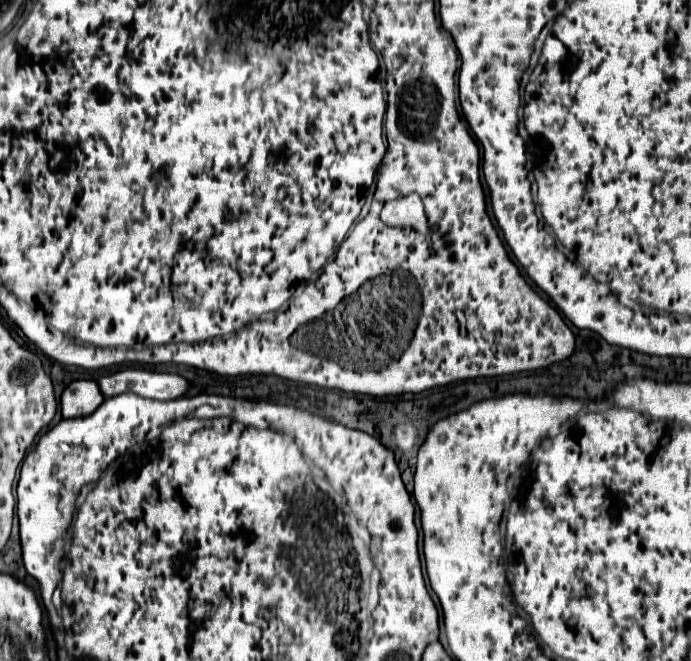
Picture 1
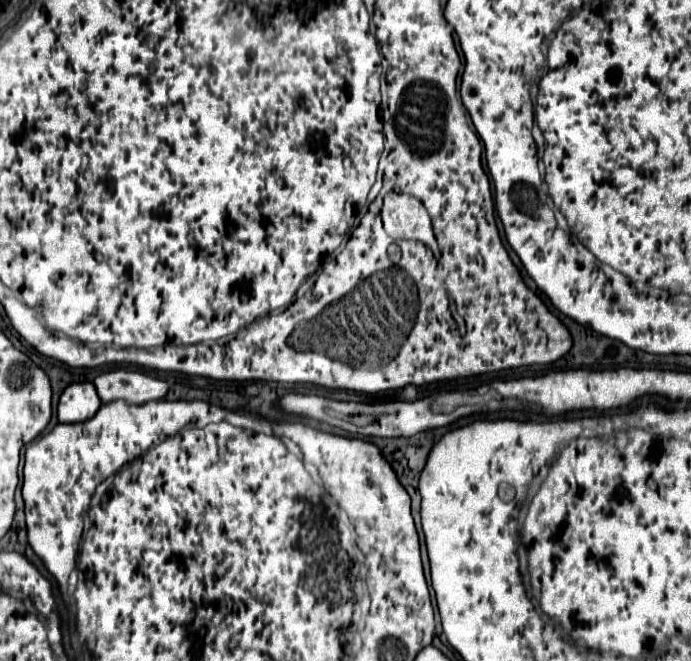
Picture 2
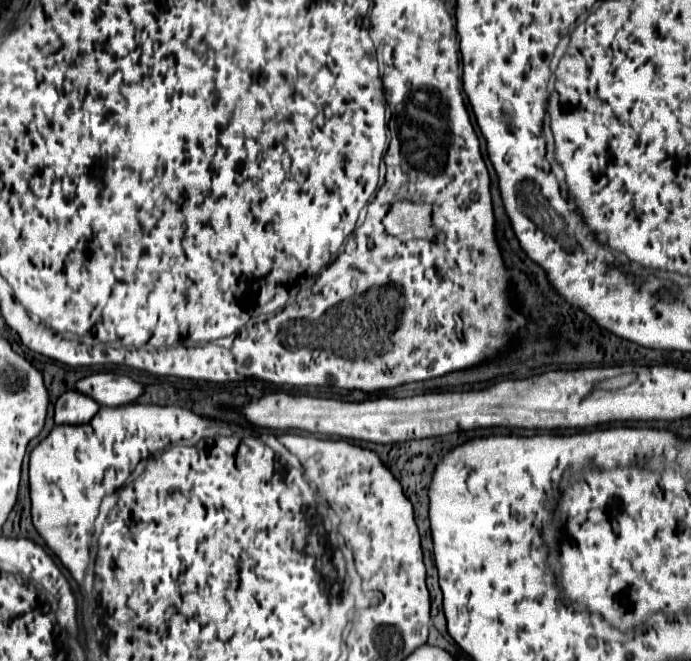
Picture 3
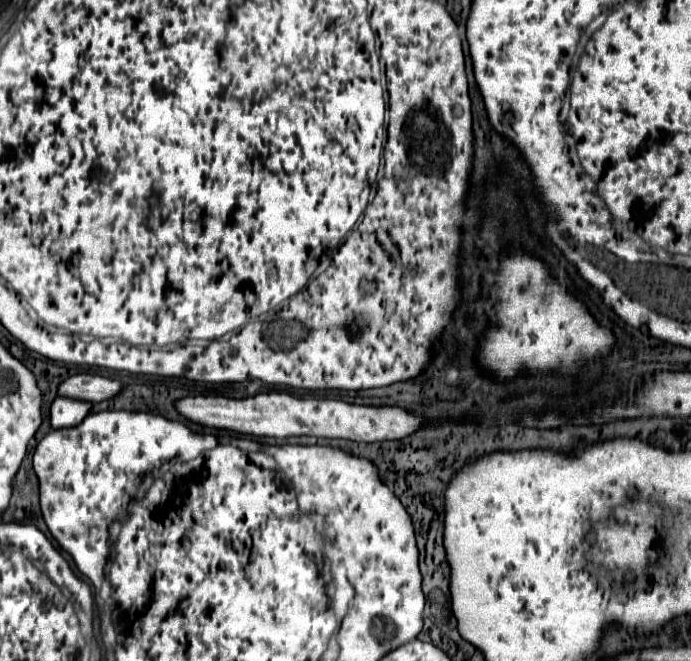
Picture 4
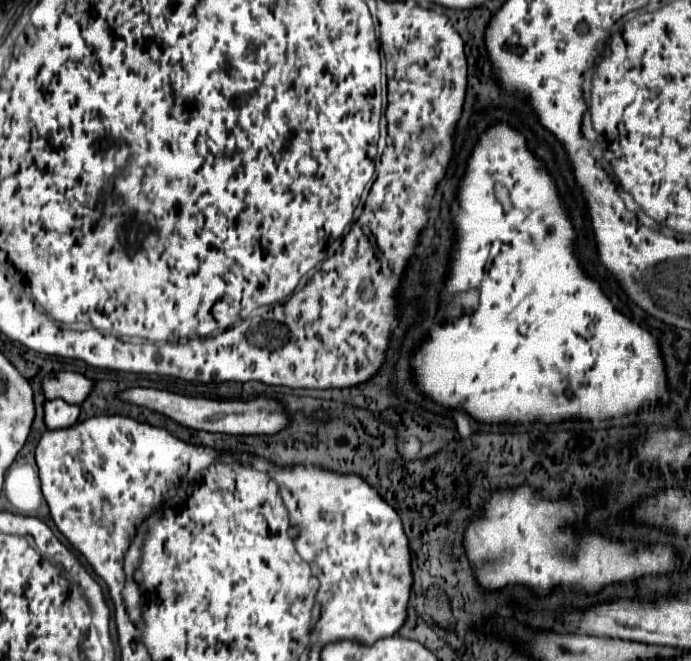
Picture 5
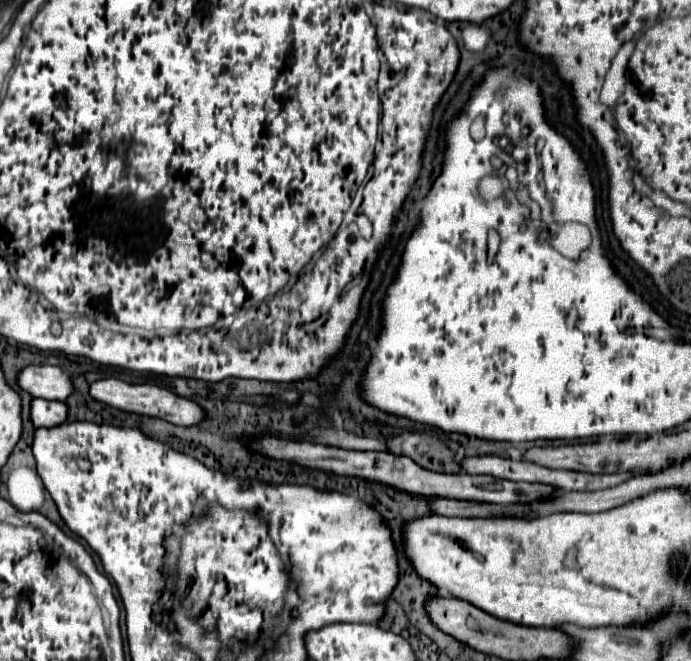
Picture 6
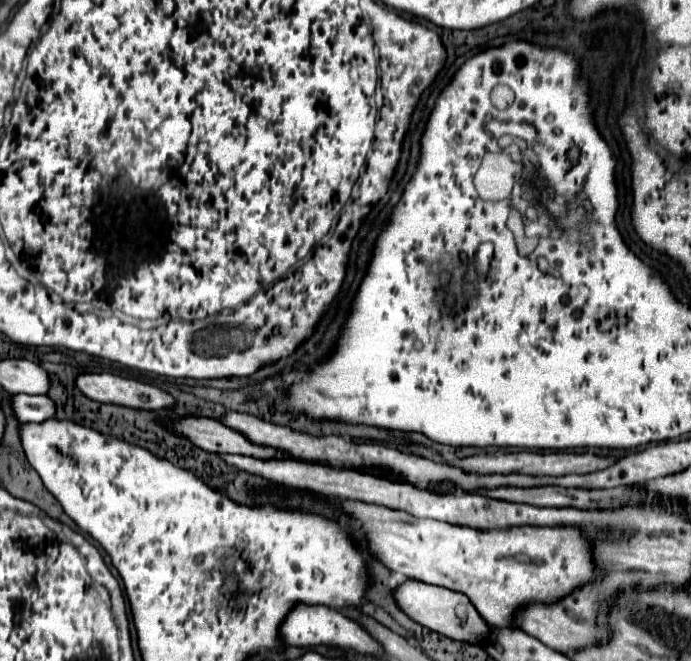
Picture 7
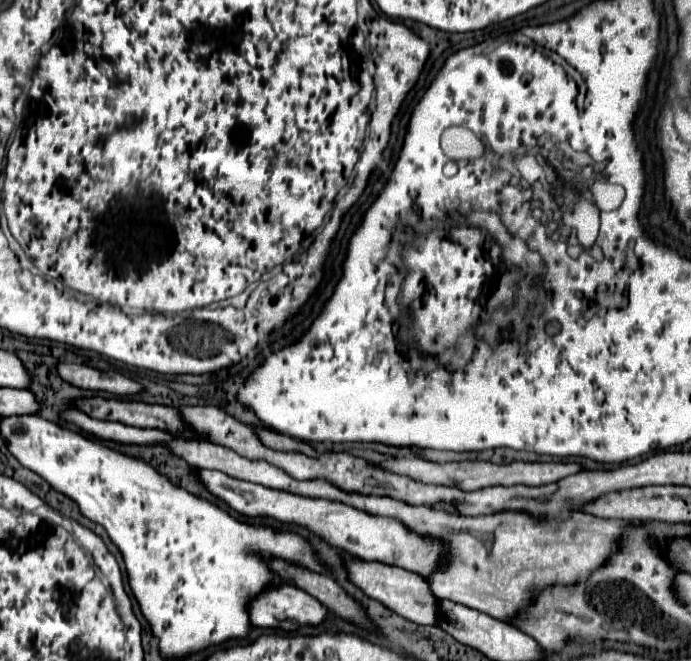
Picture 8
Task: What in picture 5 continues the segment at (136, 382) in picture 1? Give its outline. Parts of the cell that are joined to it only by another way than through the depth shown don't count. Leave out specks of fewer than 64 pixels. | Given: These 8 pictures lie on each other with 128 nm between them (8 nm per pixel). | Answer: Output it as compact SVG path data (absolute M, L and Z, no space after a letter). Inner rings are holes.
M60 372L56 376L48 376L42 382L42 390L48 400L62 398L68 404L82 404L86 396L90 396L94 382L78 372Z

